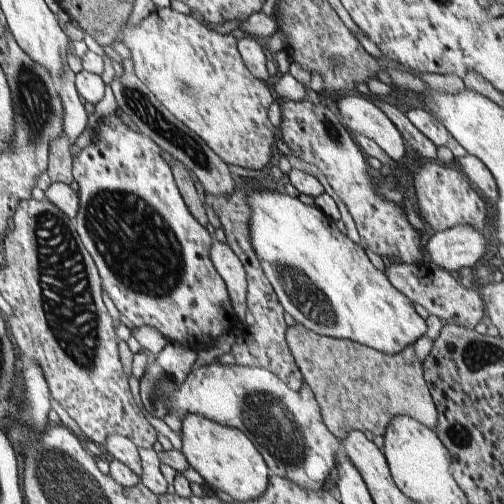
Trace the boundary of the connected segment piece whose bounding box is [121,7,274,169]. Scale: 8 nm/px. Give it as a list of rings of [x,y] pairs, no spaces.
[[[158,7],[138,24],[121,27],[121,40],[130,50],[135,75],[144,80],[176,118],[191,127],[225,163],[240,168],[264,168],[270,164],[274,146],[274,128],[268,120],[268,106],[274,102],[264,80],[256,78],[236,48],[232,33],[222,34],[192,16],[171,7]]]

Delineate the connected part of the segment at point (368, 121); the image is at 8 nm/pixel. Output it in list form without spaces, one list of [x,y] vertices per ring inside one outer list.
[[[360,94],[344,96],[338,100],[337,108],[352,134],[360,133],[371,138],[396,163],[404,161],[400,131],[371,100]]]

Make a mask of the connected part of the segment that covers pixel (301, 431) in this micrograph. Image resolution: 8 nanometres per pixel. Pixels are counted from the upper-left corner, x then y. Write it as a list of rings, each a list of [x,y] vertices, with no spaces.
[[[209,363],[198,365],[178,388],[175,393],[166,397],[169,412],[176,412],[181,420],[188,413],[199,414],[214,422],[244,431],[262,452],[273,475],[290,479],[308,490],[323,489],[326,478],[332,472],[332,468],[336,467],[335,454],[340,442],[324,424],[319,404],[308,384],[303,382],[299,392],[293,391],[278,376],[261,367],[245,367],[237,363],[233,365]]]

